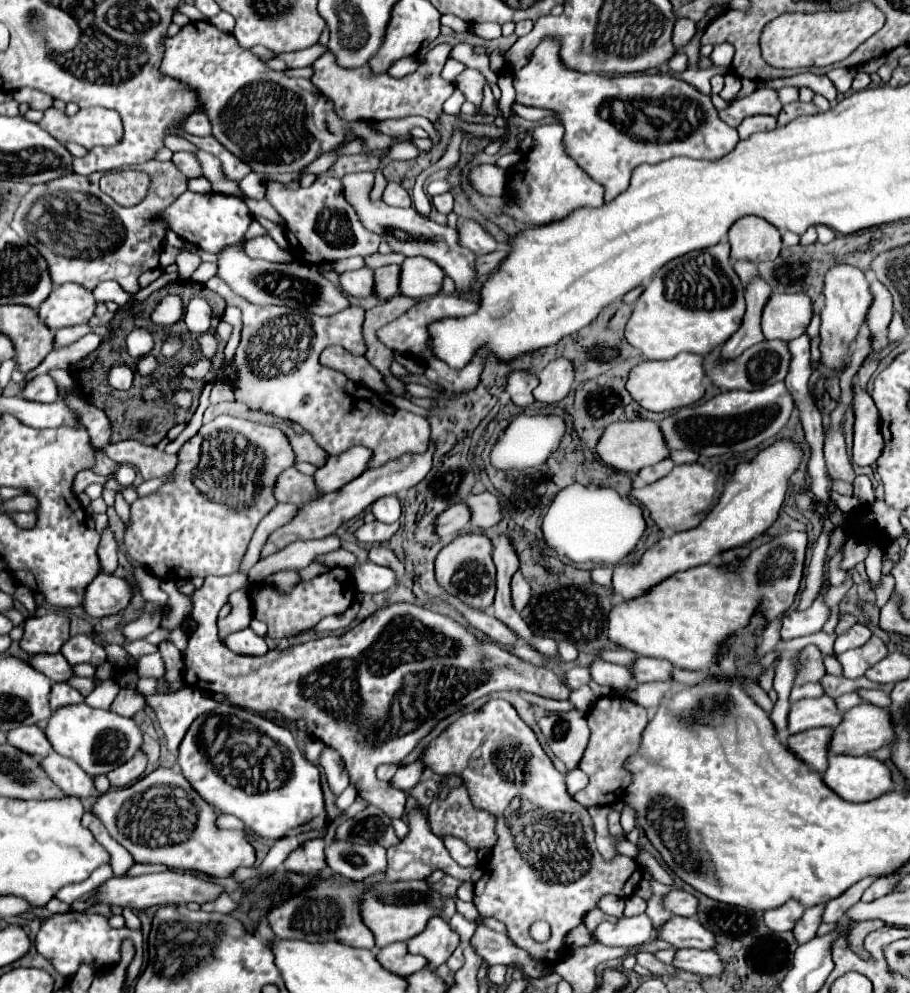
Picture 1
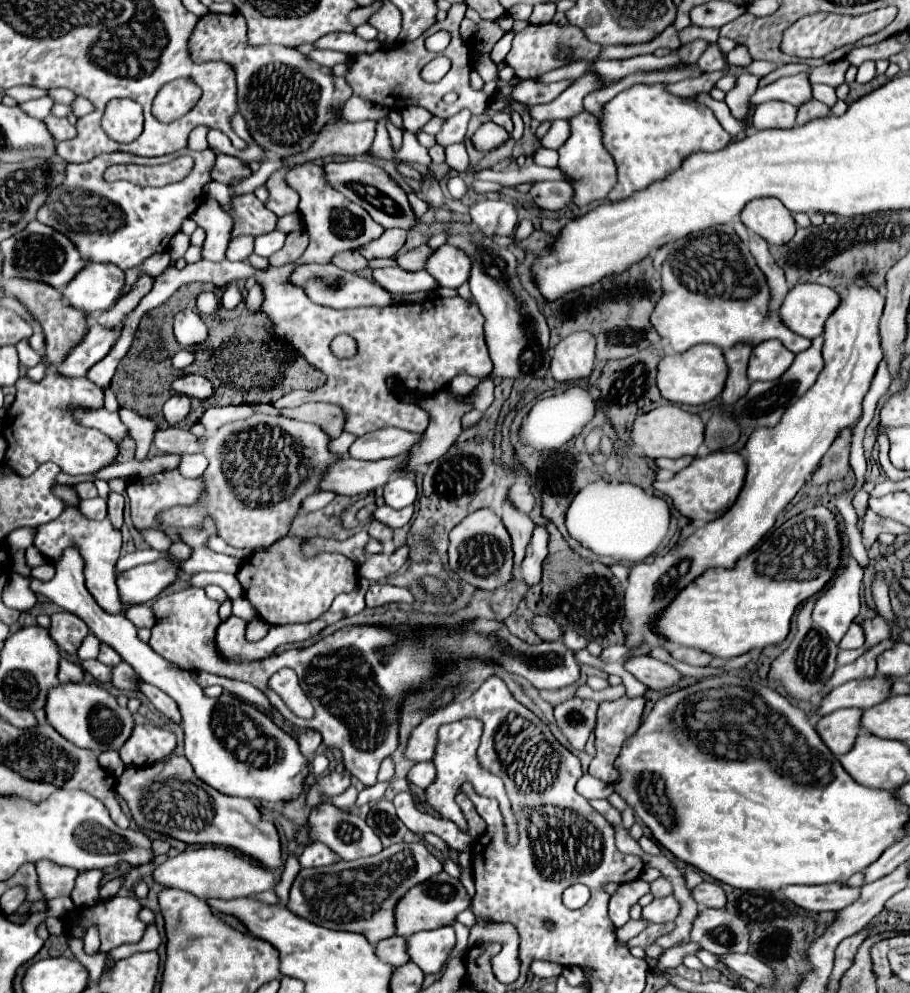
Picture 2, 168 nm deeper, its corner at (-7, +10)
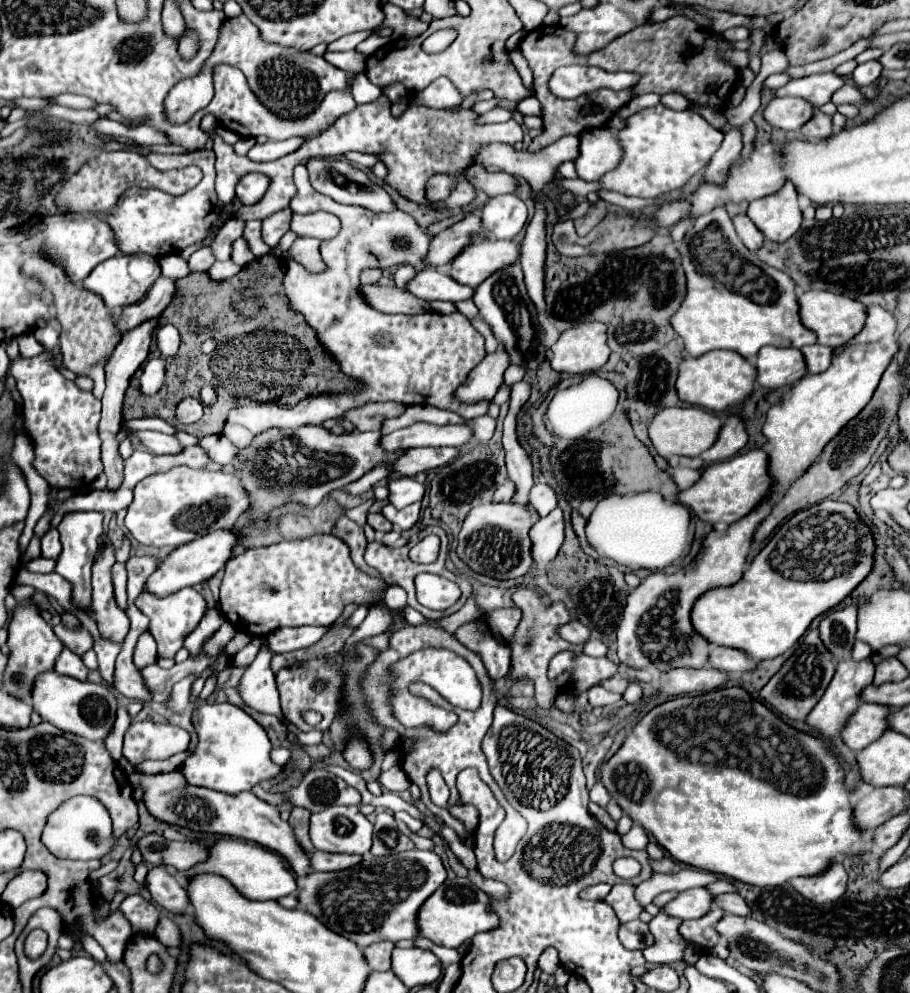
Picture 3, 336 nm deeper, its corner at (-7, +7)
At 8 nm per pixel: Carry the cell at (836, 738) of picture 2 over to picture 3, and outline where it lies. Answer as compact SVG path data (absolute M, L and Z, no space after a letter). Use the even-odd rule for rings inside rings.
M863 704L847 722L843 740L853 752L861 752L887 730L887 716L891 708L883 704Z

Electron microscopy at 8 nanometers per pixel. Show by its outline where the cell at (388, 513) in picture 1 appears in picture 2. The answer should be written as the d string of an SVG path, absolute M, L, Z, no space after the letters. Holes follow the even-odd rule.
M405 475L393 477L383 487L383 499L385 499L385 505L389 505L393 509L403 509L407 505L413 505L417 499L415 481L411 477L405 477Z

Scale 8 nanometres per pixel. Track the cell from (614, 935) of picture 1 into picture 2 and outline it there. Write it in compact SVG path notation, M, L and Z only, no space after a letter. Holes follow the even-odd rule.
M669 895L663 899L653 899L651 905L643 907L641 919L649 923L667 923L667 921L673 921L677 913L679 913L679 903L675 901L673 895Z

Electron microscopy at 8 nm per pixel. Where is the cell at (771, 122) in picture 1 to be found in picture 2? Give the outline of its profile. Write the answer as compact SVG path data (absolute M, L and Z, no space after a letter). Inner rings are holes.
M783 101L761 103L753 113L755 129L789 129L795 125L797 107Z

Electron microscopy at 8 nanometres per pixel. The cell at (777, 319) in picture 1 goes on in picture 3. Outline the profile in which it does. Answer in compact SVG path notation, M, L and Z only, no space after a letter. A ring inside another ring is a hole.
M805 292L803 296L799 296L799 314L803 324L813 330L819 338L819 344L825 346L843 346L847 344L847 340L851 340L853 336L857 336L865 324L865 304L859 304L857 300L851 300L847 296L841 294L833 294L833 292Z

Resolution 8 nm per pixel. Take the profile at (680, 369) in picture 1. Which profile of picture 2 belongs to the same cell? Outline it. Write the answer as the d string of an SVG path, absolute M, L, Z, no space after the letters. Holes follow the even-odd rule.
M695 345L685 353L665 355L659 361L659 377L657 377L659 393L673 403L705 405L723 391L725 379L727 379L727 365L723 359L723 351L715 345Z

